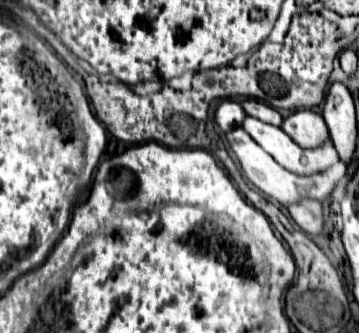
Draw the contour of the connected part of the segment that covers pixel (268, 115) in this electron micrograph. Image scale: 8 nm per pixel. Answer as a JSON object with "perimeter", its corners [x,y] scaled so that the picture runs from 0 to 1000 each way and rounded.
{"perimeter":[[[680,300],[674,318],[680,318],[685,342],[702,354],[719,354],[719,360],[758,372],[758,378],[786,378],[786,348],[774,330],[741,318],[741,312],[724,312],[719,300]]]}

